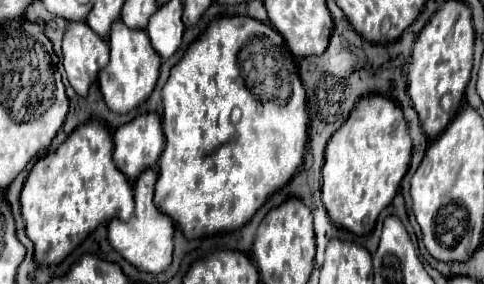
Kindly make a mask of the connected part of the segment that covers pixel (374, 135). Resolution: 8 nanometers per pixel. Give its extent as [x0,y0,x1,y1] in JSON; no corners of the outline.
[321,95,411,235]

